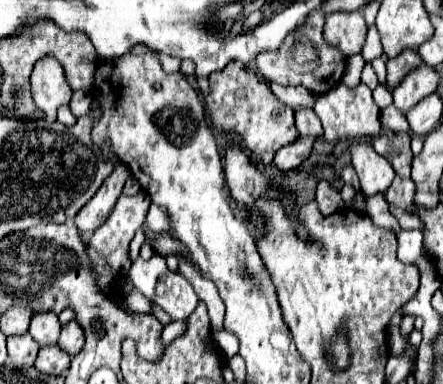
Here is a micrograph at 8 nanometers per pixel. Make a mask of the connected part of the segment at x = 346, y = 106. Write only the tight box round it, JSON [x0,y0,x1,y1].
[314,84,382,142]

